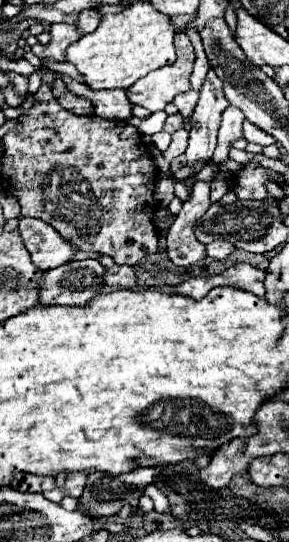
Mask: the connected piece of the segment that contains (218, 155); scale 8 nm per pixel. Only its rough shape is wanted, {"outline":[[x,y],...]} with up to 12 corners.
{"outline":[[229,105],[223,111],[217,165],[227,161],[231,141],[241,137],[245,115]]}

